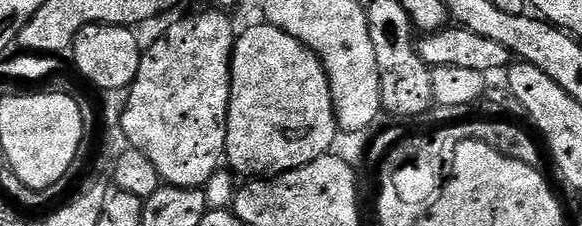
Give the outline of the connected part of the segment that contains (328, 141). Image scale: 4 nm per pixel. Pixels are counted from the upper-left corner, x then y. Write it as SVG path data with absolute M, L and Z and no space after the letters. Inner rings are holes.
M260 22L252 28L247 28L238 33L235 42L235 53L231 55L231 101L227 111L227 150L225 153L226 163L231 163L231 168L243 178L270 178L284 172L292 172L295 168L303 168L306 164L312 164L317 158L328 155L335 144L335 139L341 136L339 118L335 114L335 99L331 93L331 79L327 77L327 71L319 60L319 55L313 50L306 48L297 38L285 34L285 30L275 28L273 25Z

